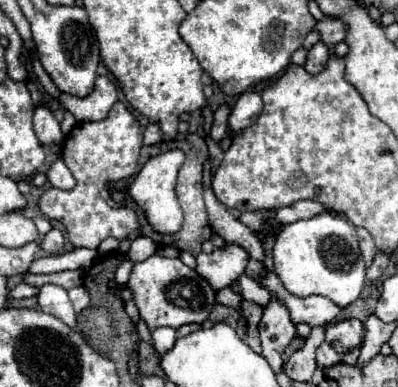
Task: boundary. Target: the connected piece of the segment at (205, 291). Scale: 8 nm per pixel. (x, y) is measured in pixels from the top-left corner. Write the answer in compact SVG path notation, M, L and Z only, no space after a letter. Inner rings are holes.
M152 255L146 261L136 263L128 287L134 291L140 317L150 329L162 325L178 329L186 323L202 325L208 321L208 315L216 303L216 291L194 269L186 267L180 259L170 259L162 255Z

